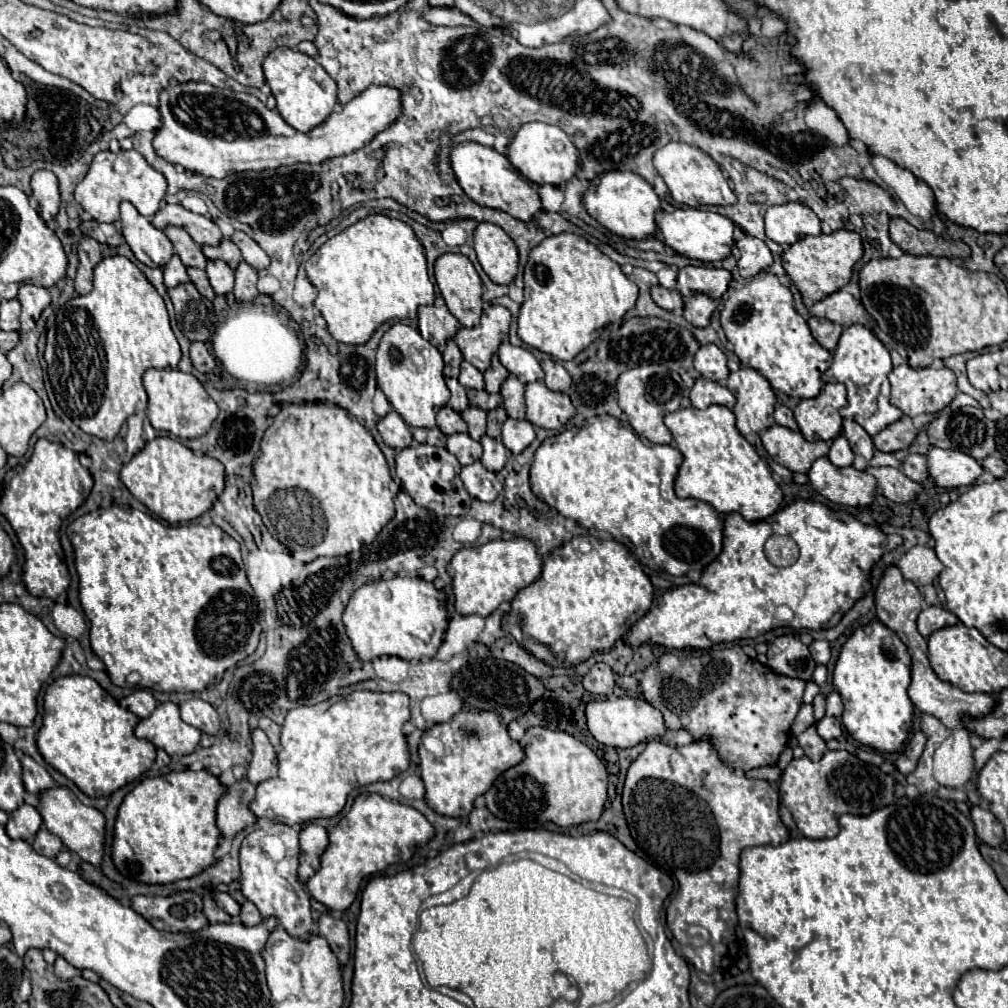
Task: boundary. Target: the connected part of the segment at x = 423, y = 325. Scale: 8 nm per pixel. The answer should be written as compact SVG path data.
M431 305L419 309L419 333L437 349L443 349L445 343L453 339L459 329L461 329L459 321L449 313L445 305L443 307Z

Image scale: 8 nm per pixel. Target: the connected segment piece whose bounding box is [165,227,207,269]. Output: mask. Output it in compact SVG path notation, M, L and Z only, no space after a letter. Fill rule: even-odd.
M167 227L165 229L165 235L169 237L169 241L173 243L175 247L175 253L181 257L183 265L185 267L199 267L199 269L205 269L205 263L207 259L203 257L203 251L201 251L201 245L197 245L189 233L181 227Z

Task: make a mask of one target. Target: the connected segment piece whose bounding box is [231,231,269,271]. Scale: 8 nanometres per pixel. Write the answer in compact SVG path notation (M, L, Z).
M235 231L235 233L231 235L231 241L241 249L243 261L247 261L251 267L255 267L257 271L269 267L269 257L267 257L267 253L265 253L249 235L245 235L243 231Z

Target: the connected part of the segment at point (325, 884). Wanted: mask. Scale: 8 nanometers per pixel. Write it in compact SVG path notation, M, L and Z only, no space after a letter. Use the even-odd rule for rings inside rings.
M361 793L349 813L329 833L331 843L321 857L321 869L307 881L307 889L331 911L345 911L355 901L365 877L381 873L393 863L409 861L415 849L433 839L433 835L433 825L417 809L389 801L377 793Z

